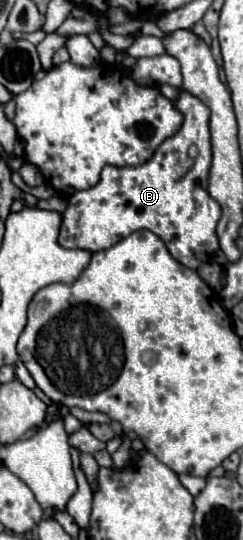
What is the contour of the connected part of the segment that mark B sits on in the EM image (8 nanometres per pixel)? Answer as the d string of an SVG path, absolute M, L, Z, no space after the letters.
M185 91L175 105L185 117L183 127L165 139L147 163L137 167L107 165L95 187L75 191L69 197L67 209L61 213L57 239L61 247L95 253L113 247L133 231L147 229L165 243L175 261L189 269L197 269L215 255L219 249L215 225L221 219L221 207L207 193L211 165L209 107Z

